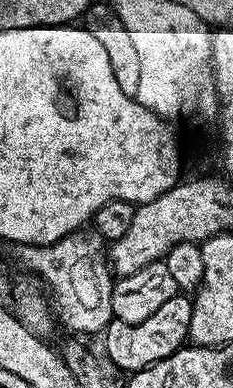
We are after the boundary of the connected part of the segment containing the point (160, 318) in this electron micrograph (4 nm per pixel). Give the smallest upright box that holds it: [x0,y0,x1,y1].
[105,296,192,372]

